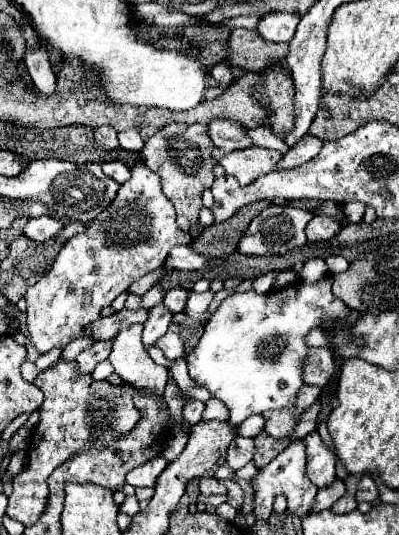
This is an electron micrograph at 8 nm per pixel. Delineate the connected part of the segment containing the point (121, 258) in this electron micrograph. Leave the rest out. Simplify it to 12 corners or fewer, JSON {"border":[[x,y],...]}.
{"border":[[143,161],[27,289],[39,353],[191,237]]}

